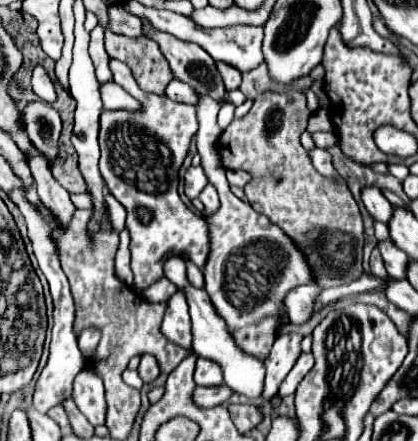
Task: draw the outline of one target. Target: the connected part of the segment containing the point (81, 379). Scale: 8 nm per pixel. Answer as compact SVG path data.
M87 367L87 371L81 371L75 377L73 383L73 401L79 407L79 411L89 419L91 425L103 425L107 403L103 395L103 381L93 369Z

